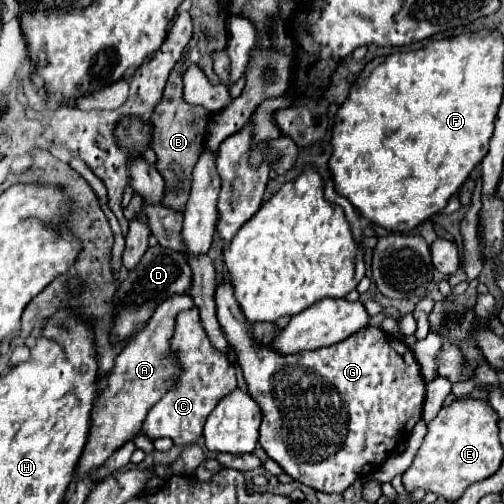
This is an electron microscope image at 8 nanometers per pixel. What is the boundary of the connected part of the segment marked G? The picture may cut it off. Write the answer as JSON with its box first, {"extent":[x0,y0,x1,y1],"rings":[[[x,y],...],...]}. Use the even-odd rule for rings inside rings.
{"extent":[214,282,426,494],"rings":[[[218,282],[216,286],[216,292],[214,292],[214,300],[216,300],[216,318],[218,318],[218,324],[222,326],[224,334],[226,334],[226,340],[232,344],[232,348],[238,352],[238,364],[244,372],[244,378],[246,378],[246,384],[248,384],[248,392],[250,396],[258,402],[260,406],[260,412],[262,412],[262,424],[260,424],[260,446],[264,448],[264,452],[296,482],[300,484],[306,484],[318,492],[336,492],[336,494],[342,494],[354,480],[358,480],[360,476],[368,476],[370,472],[376,472],[384,462],[386,458],[392,454],[392,450],[396,450],[400,444],[406,442],[406,438],[410,436],[414,424],[422,418],[422,404],[424,404],[424,396],[426,396],[426,382],[422,378],[422,372],[420,372],[420,366],[414,358],[414,354],[396,338],[392,338],[390,334],[386,334],[384,330],[380,328],[362,328],[358,330],[356,334],[352,334],[350,338],[334,344],[334,346],[328,346],[328,348],[318,348],[318,350],[310,350],[310,352],[298,352],[298,354],[290,354],[290,356],[280,356],[278,352],[274,352],[270,346],[264,348],[260,346],[258,342],[252,340],[252,324],[248,320],[244,320],[236,300],[234,300],[234,294],[232,294],[232,284],[228,282]]]}

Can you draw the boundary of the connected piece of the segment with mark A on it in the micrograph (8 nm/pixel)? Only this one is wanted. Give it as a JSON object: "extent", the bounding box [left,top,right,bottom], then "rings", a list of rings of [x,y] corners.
{"extent":[76,294,192,478],"rings":[[[186,294],[170,296],[168,300],[164,300],[150,322],[118,354],[114,368],[108,372],[106,388],[98,394],[90,412],[92,420],[88,440],[76,466],[78,478],[86,478],[92,470],[100,468],[108,460],[108,456],[112,456],[122,444],[134,440],[146,420],[148,410],[168,392],[168,388],[180,374],[174,358],[170,356],[170,336],[174,332],[176,314],[190,308],[192,304],[192,298]]]}

